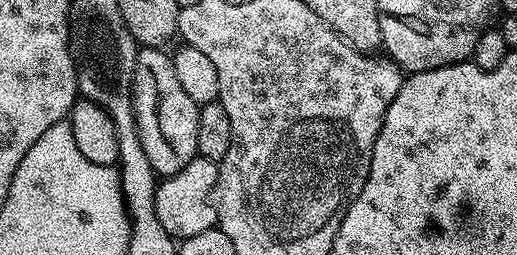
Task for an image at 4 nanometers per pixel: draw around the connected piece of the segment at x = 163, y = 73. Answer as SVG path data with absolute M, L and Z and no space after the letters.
M138 47L135 78L133 79L133 109L137 115L139 142L143 142L147 162L151 162L158 177L164 178L183 170L187 162L191 162L198 156L195 142L195 129L199 126L198 107L197 103L184 92L183 85L179 83L179 77L175 75L172 55L165 48Z

